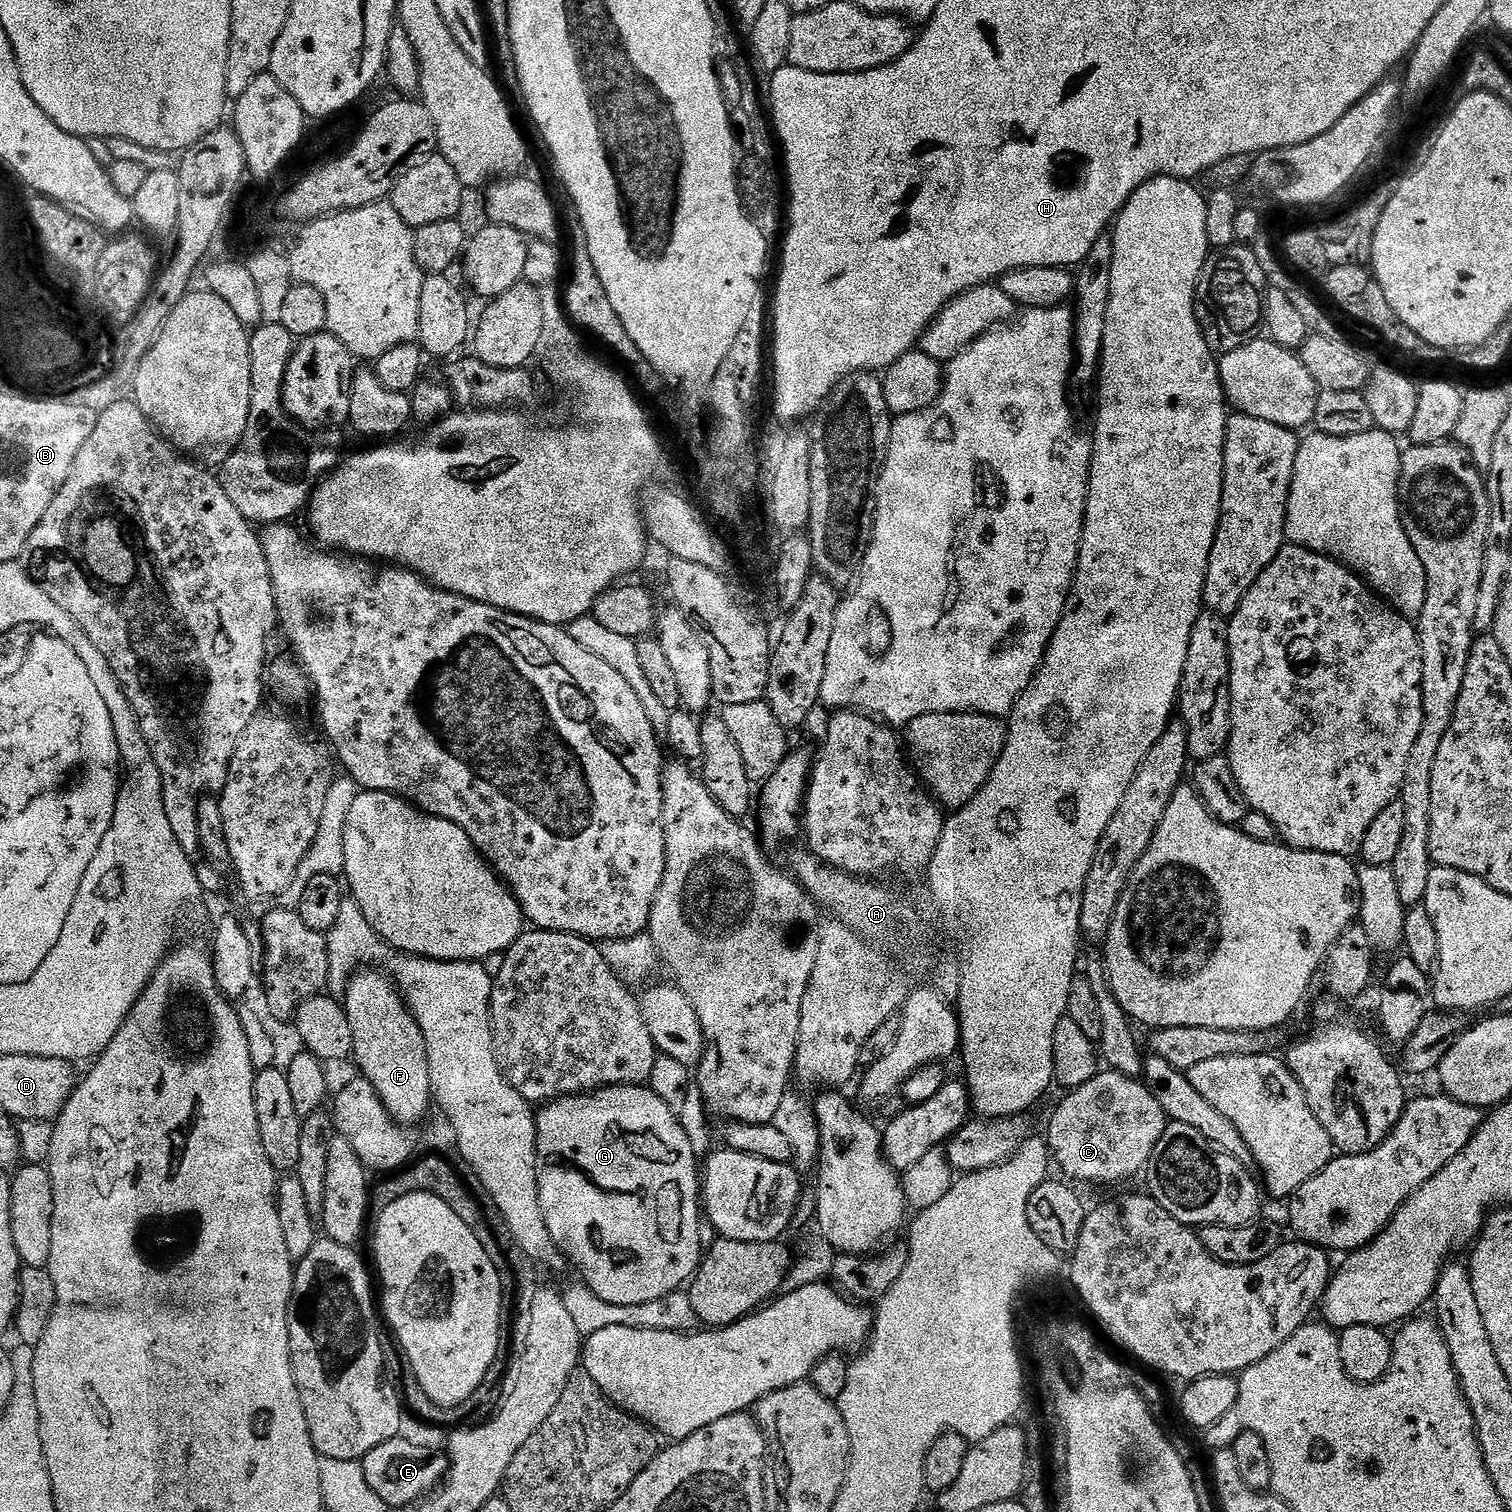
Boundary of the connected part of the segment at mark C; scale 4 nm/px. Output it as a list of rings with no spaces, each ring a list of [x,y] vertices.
[[[1100,1070],[1094,1078],[1090,1078],[1090,1082],[1086,1082],[1086,1086],[1071,1089],[1065,1096],[1068,1097],[1053,1110],[1052,1117],[1048,1120],[1046,1139],[1055,1167],[1057,1164],[1069,1181],[1081,1180],[1084,1184],[1120,1184],[1139,1172],[1141,1175],[1147,1169],[1154,1154],[1154,1146],[1158,1146],[1158,1138],[1162,1138],[1170,1122],[1162,1106],[1158,1106],[1158,1098],[1154,1098],[1147,1084],[1111,1070]]]

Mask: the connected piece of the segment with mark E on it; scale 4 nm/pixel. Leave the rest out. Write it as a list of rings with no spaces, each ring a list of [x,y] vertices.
[[[397,1438],[382,1446],[374,1446],[374,1450],[370,1450],[362,1461],[370,1490],[374,1490],[389,1509],[404,1510],[409,1504],[425,1499],[440,1487],[448,1470],[449,1463],[443,1455],[432,1457],[430,1449],[404,1439]]]

